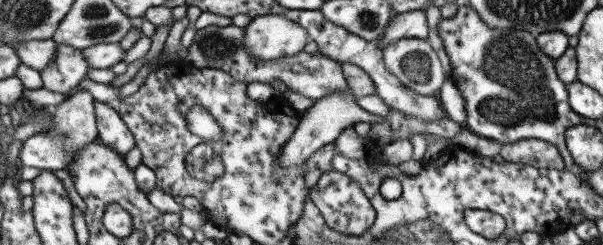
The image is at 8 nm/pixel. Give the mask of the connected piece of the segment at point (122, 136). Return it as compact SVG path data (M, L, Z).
M95 100L95 115L99 139L110 150L125 156L136 146L133 134L113 104Z

